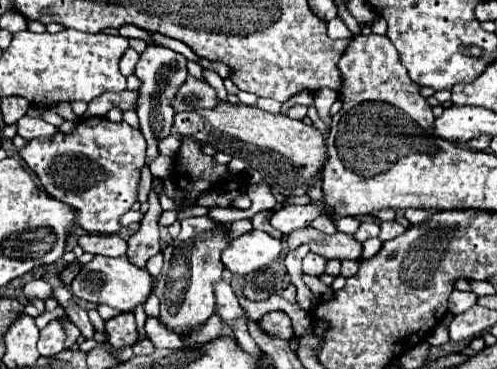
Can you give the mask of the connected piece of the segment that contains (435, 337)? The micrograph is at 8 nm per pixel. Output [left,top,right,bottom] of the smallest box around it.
[427,323,449,346]

